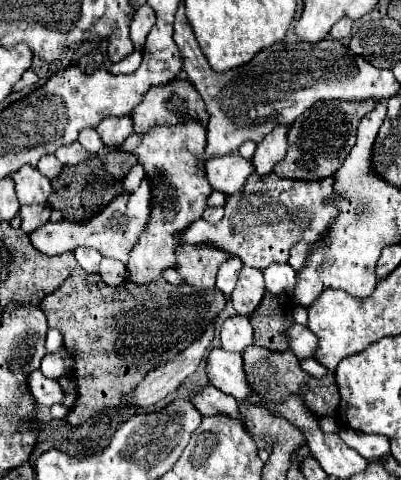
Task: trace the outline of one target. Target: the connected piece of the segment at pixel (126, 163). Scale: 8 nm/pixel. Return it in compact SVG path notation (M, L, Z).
M111 149L105 157L105 169L115 177L115 179L123 179L127 175L127 171L135 165L137 157L135 153L127 153L121 149Z

